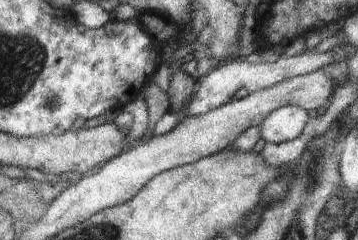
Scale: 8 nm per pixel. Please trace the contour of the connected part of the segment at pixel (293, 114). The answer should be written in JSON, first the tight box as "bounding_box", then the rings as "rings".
{"bounding_box":[261,106,309,144],"rings":[[[283,106],[272,111],[261,123],[261,137],[265,142],[282,144],[298,138],[309,121],[302,107]]]}

